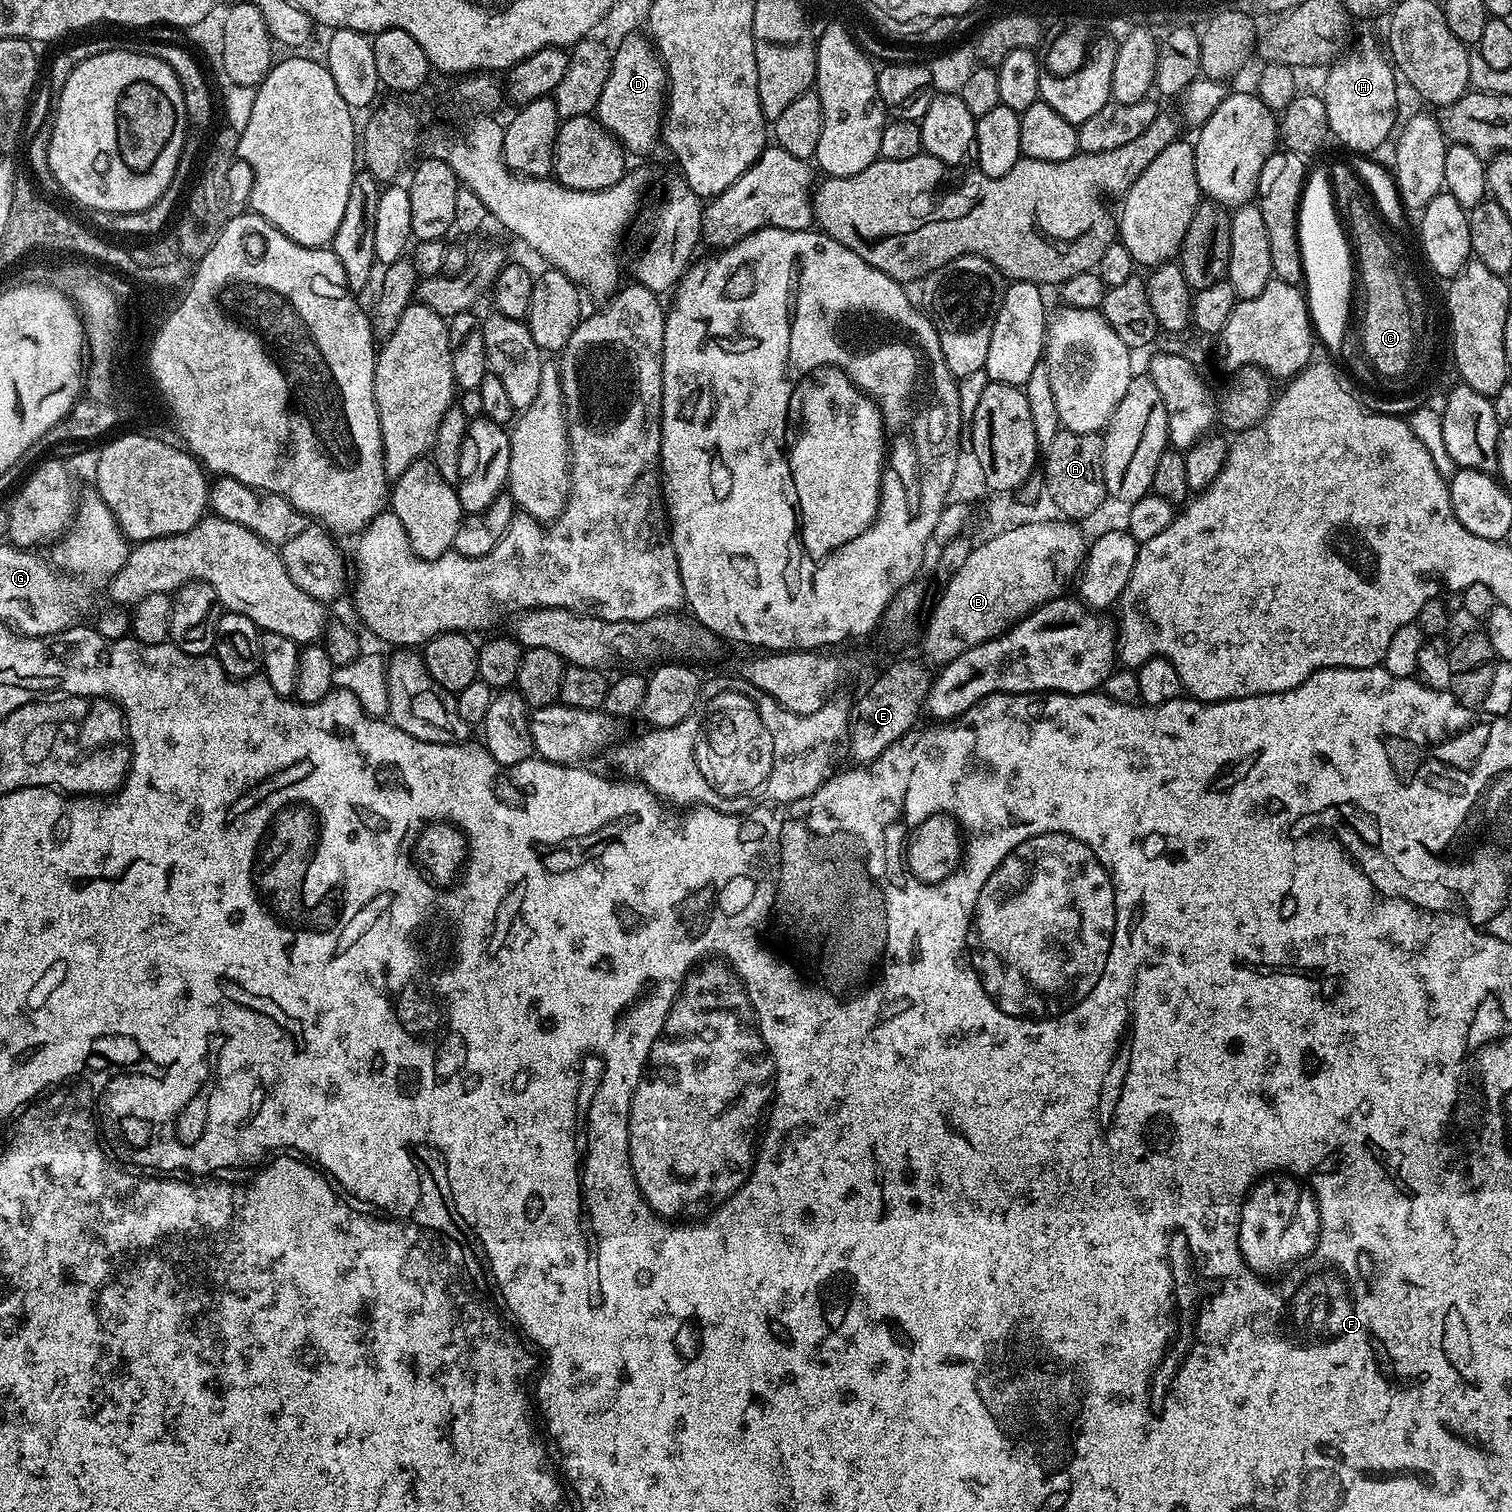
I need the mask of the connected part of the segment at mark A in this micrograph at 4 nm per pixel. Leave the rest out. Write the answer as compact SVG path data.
M1061 430L1060 433L1056 435L1054 438L1054 442L1050 442L1046 446L1046 451L1048 452L1045 454L1043 453L1042 456L1042 464L1044 460L1044 476L1042 475L1042 484L1043 487L1046 489L1046 496L1048 492L1048 496L1050 499L1053 500L1054 503L1060 507L1059 515L1064 518L1071 518L1073 521L1080 522L1083 521L1083 518L1086 514L1090 514L1090 510L1094 510L1098 507L1101 502L1106 499L1106 493L1104 491L1104 471L1102 470L1102 450L1104 449L1104 437L1103 435L1094 433L1094 432L1070 432L1067 430Z

